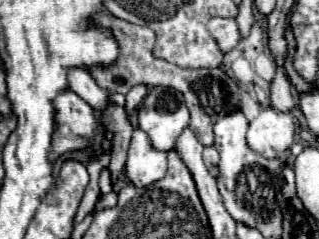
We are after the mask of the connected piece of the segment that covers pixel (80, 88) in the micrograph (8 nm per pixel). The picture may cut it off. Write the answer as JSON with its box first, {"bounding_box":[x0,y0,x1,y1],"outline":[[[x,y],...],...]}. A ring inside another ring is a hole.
{"bounding_box":[67,67,125,111],"outline":[[[81,67],[69,69],[67,79],[69,79],[69,89],[75,91],[75,93],[77,93],[83,101],[87,101],[93,109],[103,111],[109,101],[115,101],[115,103],[119,103],[119,105],[125,103],[125,95],[121,95],[121,93],[111,93],[111,91],[101,89],[101,87],[91,79],[91,75],[89,75],[85,69],[81,69]]]}

